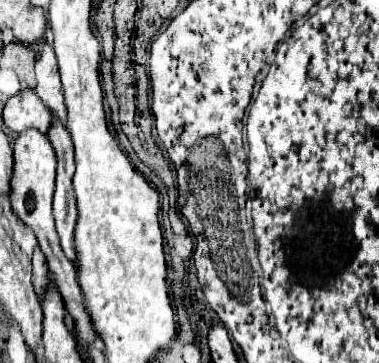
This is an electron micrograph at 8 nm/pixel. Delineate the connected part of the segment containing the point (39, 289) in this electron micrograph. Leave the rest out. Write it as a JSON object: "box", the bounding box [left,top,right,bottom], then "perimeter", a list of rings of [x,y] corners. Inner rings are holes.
{"box":[32,248,48,294],"perimeter":[[[40,248],[34,250],[32,266],[34,266],[34,288],[36,288],[36,294],[42,294],[46,284],[48,284],[48,280],[46,280],[46,260],[44,260]]]}

